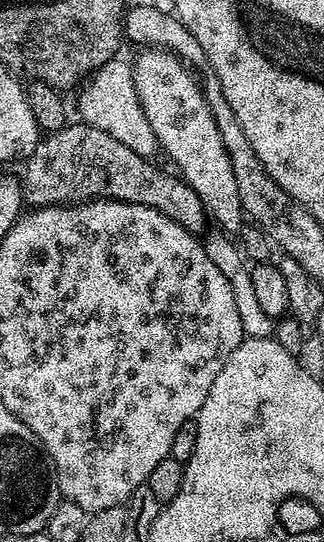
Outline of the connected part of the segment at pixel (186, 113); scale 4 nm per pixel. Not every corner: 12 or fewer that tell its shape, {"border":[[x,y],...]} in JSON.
{"border":[[144,50],[132,79],[157,145],[229,236],[246,222],[193,73]]}

